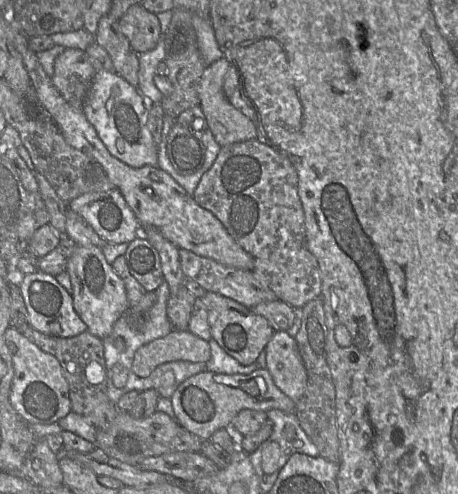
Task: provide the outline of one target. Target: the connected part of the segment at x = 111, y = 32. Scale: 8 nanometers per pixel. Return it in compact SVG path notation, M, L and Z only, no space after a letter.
M104 15L99 19L95 42L109 54L114 71L121 75L127 57L132 51L130 44L121 32L118 20Z

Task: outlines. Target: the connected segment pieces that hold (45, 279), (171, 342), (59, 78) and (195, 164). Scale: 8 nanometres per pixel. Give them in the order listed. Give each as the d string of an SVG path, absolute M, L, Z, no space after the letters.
M37 271L21 275L19 288L28 312L28 323L35 330L48 336L70 338L87 331L87 325L78 316L70 293L48 273Z
M173 330L163 338L140 347L132 364L132 371L147 378L161 364L174 361L206 363L211 356L209 343L186 330Z
M65 49L54 61L51 81L71 107L83 110L95 73L85 51Z
M175 122L167 137L167 154L177 173L188 176L196 173L204 162L202 132Z

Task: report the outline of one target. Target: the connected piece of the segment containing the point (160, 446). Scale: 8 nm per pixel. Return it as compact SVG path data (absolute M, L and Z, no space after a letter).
M118 411L107 430L98 430L95 447L121 462L137 466L148 457L157 457L174 452L200 452L203 440L182 428L176 419L156 411L150 417L133 418L128 412Z

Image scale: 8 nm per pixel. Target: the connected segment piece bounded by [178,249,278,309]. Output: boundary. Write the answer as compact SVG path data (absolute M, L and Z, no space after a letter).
M179 249L181 270L186 280L199 284L206 292L215 292L231 298L247 308L261 303L278 300L274 292L262 283L252 271L227 266L211 258L199 256L191 251Z

